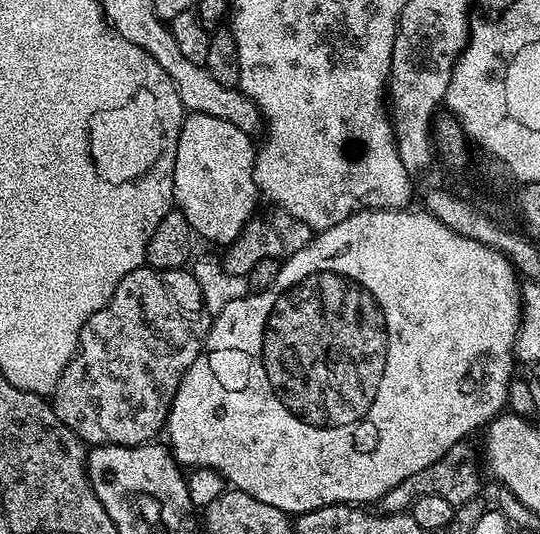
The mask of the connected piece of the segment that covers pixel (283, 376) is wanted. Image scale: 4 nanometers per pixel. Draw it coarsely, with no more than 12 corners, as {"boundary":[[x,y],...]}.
{"boundary":[[360,210],[214,315],[176,462],[369,504],[507,405],[521,282]]}

